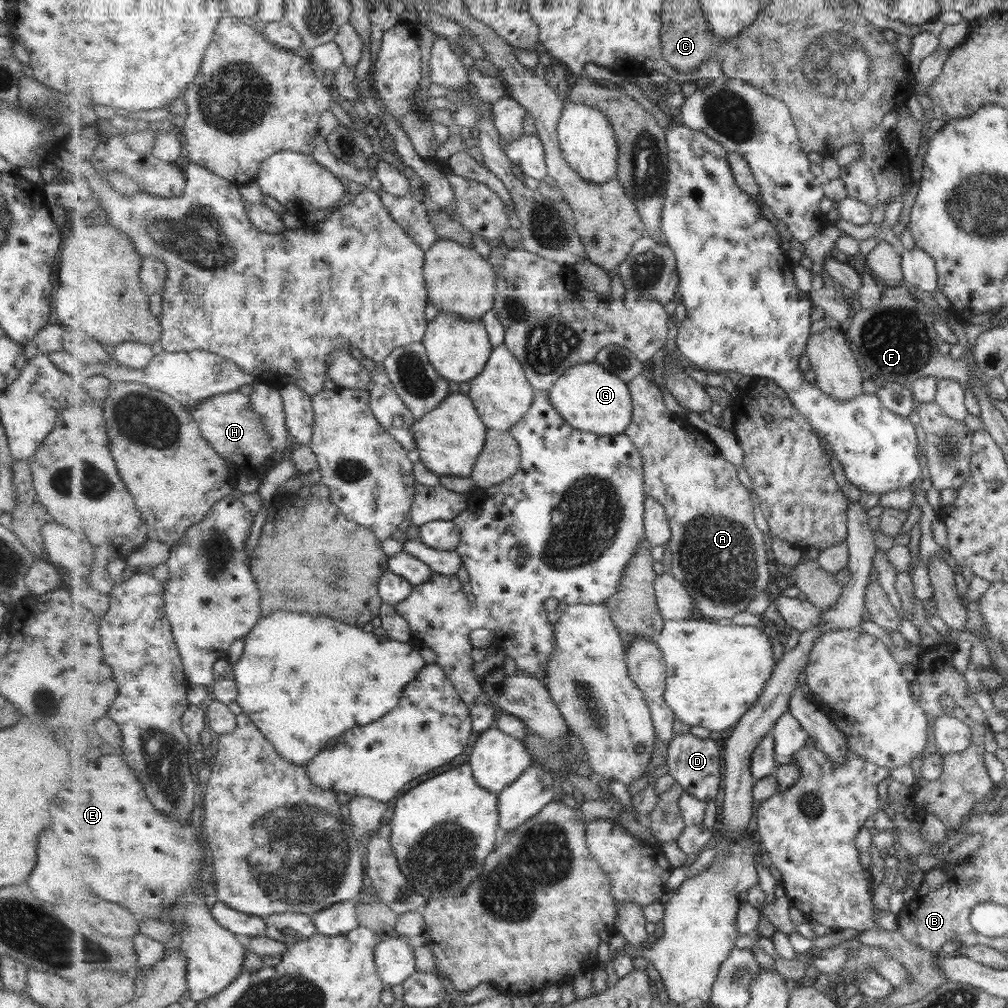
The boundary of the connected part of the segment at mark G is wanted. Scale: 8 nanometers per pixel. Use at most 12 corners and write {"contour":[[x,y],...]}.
{"contour":[[595,361],[567,369],[548,393],[571,426],[623,434],[628,382]]}

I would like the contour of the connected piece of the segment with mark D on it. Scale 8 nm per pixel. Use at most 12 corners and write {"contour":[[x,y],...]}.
{"contour":[[688,732],[668,746],[669,775],[711,805],[723,752]]}

